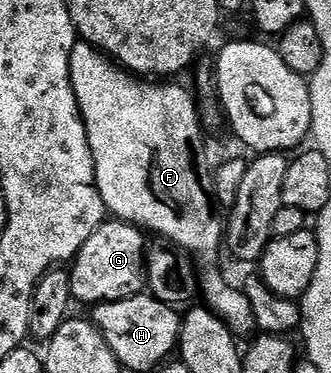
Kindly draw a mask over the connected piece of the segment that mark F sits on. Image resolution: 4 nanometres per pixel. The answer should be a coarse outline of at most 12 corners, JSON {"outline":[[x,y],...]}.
{"outline":[[86,42],[69,74],[108,213],[192,252],[235,337],[215,265],[225,220],[196,97]]}

